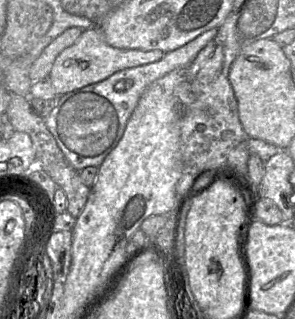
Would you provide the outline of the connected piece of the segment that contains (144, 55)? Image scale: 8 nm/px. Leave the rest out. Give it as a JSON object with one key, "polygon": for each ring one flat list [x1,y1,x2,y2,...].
{"polygon":[[94,26,90,29,84,29,79,39,57,56,48,77,57,96,62,96,90,84,105,80,112,74,123,69,159,61,164,55,165,52,161,50,144,51,139,49,115,48,106,42,101,30,97,26]]}

